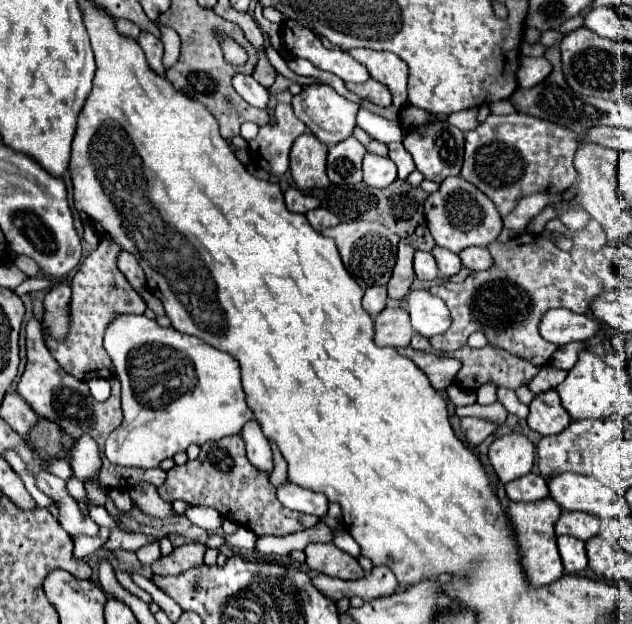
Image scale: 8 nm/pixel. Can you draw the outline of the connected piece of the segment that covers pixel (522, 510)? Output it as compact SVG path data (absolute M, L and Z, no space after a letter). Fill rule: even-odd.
M552 497L534 501L534 503L510 501L510 507L508 507L508 515L514 523L514 529L518 531L516 533L518 543L522 545L520 553L522 553L522 565L526 569L526 577L530 583L534 581L536 587L548 585L548 583L560 579L564 573L560 555L558 555L558 547L556 547L556 533L554 533L554 525L556 525L560 513L562 513L562 509L560 509L560 505L556 505L556 501Z

